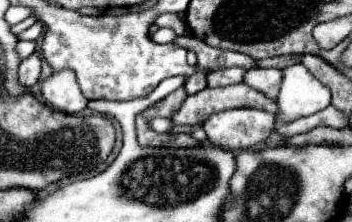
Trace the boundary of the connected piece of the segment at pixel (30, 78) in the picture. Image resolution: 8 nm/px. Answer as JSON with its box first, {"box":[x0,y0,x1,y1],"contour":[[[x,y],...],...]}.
{"box":[19,54,41,88],"contour":[[[31,54],[27,60],[19,64],[19,82],[25,88],[31,88],[33,84],[37,84],[39,74],[41,74],[41,60],[37,54]]]}

